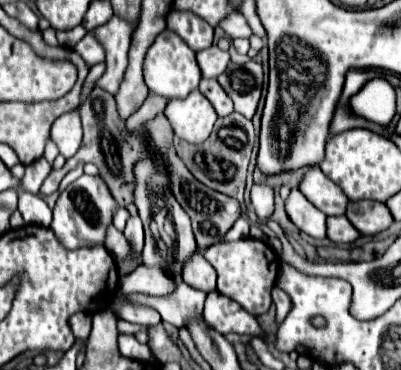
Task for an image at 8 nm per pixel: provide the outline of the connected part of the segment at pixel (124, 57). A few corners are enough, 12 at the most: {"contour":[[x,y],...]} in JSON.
{"contour":[[120,16],[90,32],[106,50],[94,86],[116,94],[128,66],[134,26]]}

